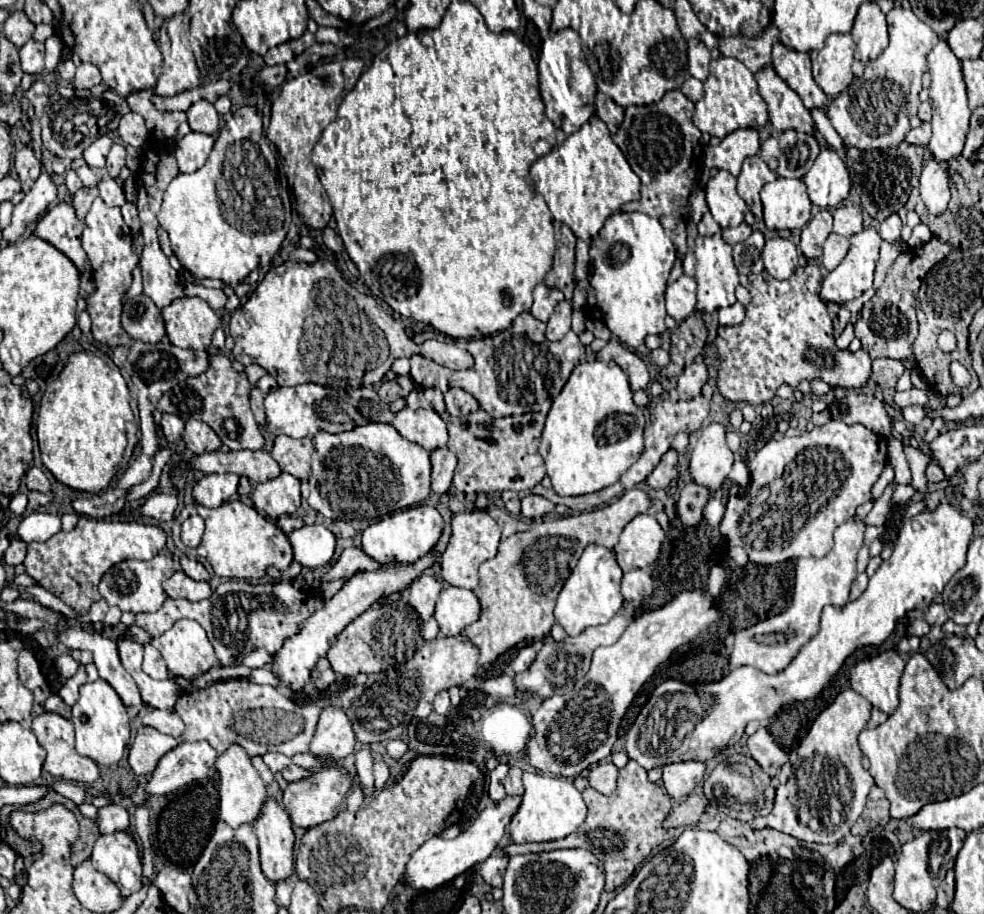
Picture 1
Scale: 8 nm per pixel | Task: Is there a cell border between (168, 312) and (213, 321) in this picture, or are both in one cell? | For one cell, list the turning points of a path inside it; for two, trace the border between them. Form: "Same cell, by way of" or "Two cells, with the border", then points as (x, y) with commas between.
Same cell, by way of (185, 301)

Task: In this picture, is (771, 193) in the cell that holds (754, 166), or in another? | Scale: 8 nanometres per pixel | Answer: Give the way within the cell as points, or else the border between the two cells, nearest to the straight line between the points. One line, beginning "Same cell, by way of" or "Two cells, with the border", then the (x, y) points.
Two cells, with the border (762, 224), (763, 206), (760, 198), (760, 192), (762, 191), (764, 184), (773, 182), (777, 177)

